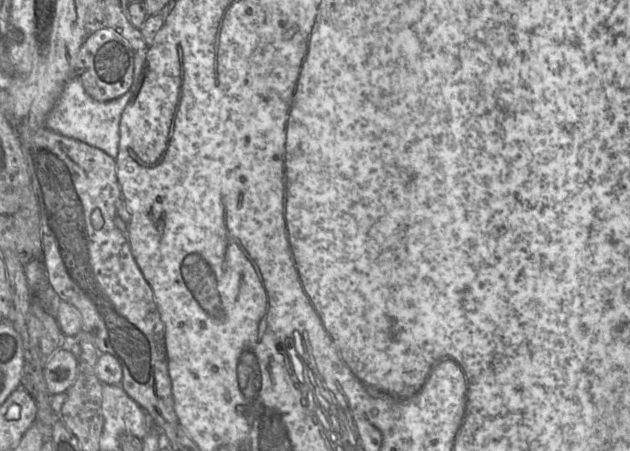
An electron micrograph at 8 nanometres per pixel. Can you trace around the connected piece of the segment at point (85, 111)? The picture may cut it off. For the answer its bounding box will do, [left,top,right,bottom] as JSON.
[45,75,136,159]

